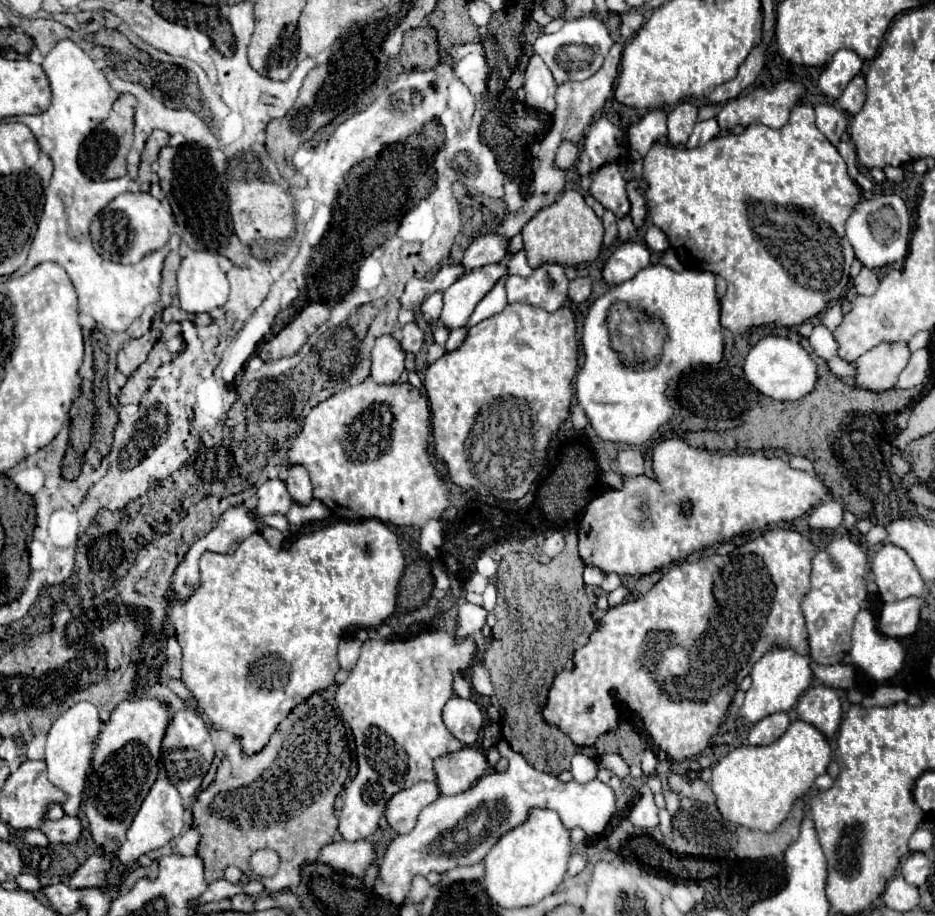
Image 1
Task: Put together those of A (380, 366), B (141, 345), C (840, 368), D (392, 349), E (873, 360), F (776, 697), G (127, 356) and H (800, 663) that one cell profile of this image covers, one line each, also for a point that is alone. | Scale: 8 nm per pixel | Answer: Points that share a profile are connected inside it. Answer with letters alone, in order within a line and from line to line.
A D
B G
C
E
F H

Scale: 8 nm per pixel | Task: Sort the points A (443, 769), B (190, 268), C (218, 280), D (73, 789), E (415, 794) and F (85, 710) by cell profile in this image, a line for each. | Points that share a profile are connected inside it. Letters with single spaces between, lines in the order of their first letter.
A
B C
D F
E

